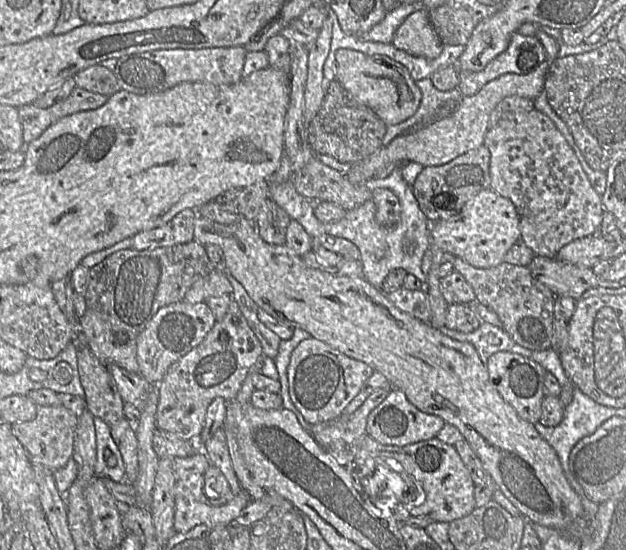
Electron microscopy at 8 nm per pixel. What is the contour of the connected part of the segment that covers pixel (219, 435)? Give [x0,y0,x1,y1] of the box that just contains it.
[203,427,243,495]

